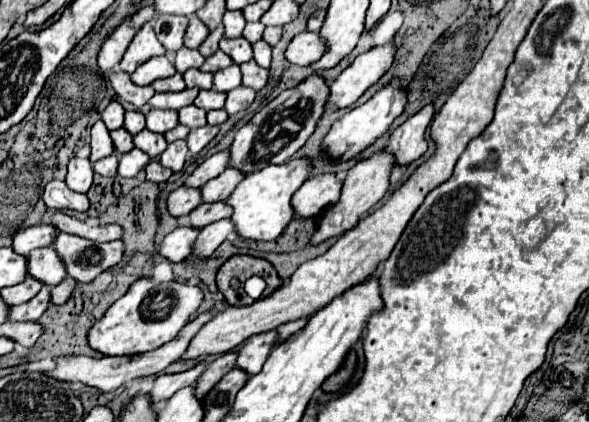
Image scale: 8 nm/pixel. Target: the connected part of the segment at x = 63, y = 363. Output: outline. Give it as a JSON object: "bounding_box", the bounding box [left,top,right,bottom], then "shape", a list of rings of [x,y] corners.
{"bounding_box":[49,310,215,392],"shape":[[[213,310],[201,312],[195,320],[191,320],[173,340],[169,340],[165,346],[159,346],[157,350],[145,352],[145,354],[133,354],[133,356],[103,356],[103,358],[89,358],[89,356],[71,356],[71,358],[55,358],[57,368],[49,372],[49,376],[63,380],[63,382],[83,382],[87,386],[93,386],[101,392],[115,392],[119,386],[123,386],[129,380],[141,378],[141,376],[149,376],[149,374],[159,374],[161,370],[165,370],[171,362],[179,360],[185,354],[185,348],[189,346],[189,342],[193,340],[193,336],[197,334],[197,330],[201,330],[201,326],[205,322],[209,322],[215,316]]]}

